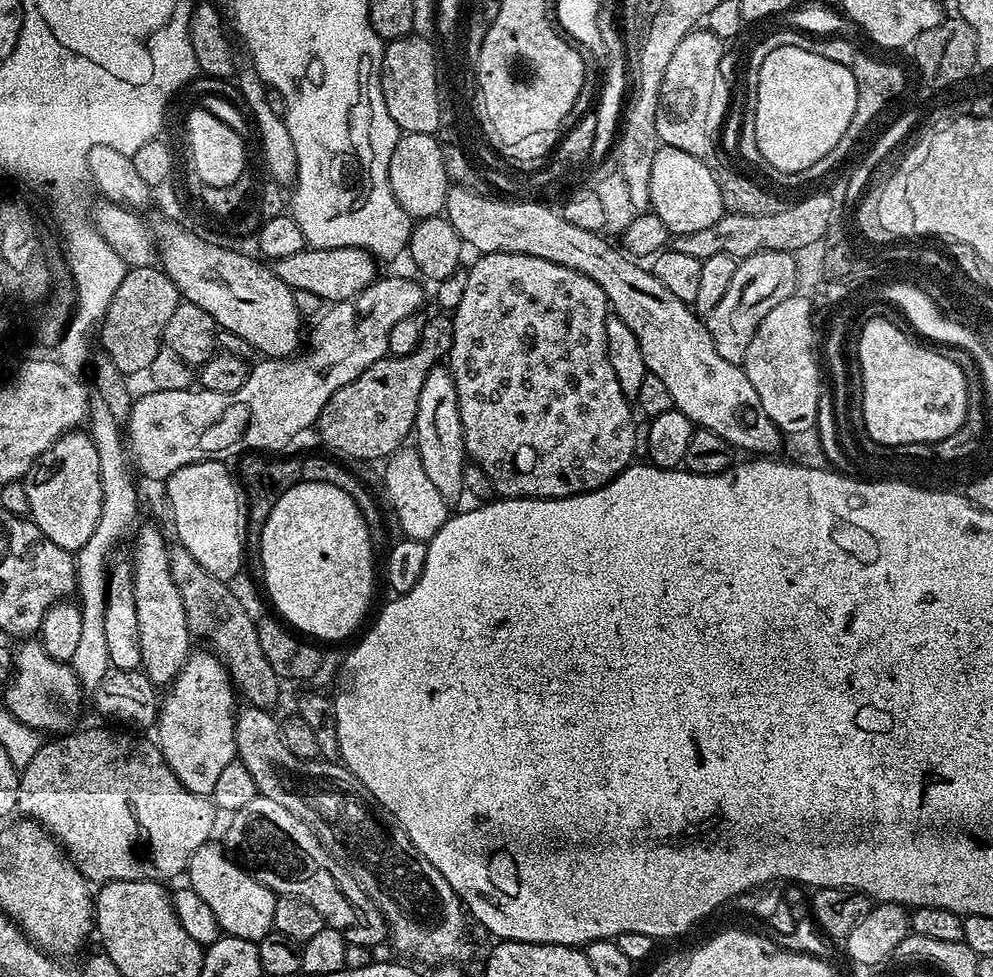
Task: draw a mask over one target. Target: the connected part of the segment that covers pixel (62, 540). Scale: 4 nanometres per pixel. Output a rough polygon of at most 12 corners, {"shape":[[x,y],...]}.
{"shape":[[59,436],[24,486],[54,546],[86,546],[102,514],[98,450]]}

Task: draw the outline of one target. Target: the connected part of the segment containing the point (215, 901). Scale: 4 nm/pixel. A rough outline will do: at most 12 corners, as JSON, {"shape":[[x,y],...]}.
{"shape":[[219,843],[194,850],[187,883],[223,935],[259,942],[277,893]]}

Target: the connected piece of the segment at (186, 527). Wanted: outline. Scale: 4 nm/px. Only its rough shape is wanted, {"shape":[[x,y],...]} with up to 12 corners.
{"shape":[[223,460],[166,481],[175,539],[225,582],[245,567],[248,497]]}

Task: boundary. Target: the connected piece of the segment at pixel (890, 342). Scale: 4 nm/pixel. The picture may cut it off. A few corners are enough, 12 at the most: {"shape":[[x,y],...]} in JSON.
{"shape":[[898,326],[861,355],[873,443],[935,445],[970,416],[969,377]]}

